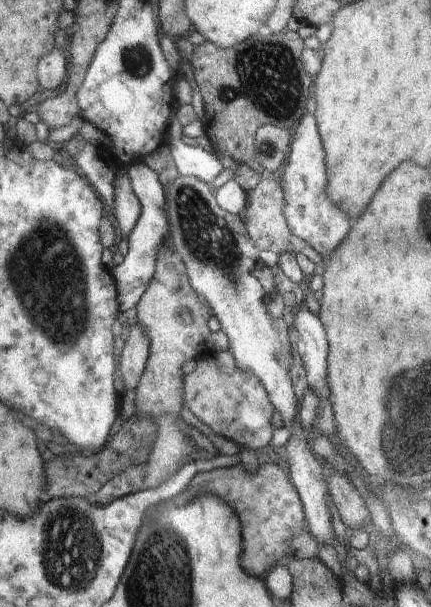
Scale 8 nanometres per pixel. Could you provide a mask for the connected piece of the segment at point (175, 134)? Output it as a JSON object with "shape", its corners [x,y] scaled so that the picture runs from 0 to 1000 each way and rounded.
{"shape":[[[406,189],[392,193],[390,222],[397,222],[394,255],[406,269],[406,282],[413,283],[413,288],[452,292],[452,295],[462,295],[469,300],[476,298],[476,301],[490,305],[499,292],[503,293],[517,278],[513,267],[508,267],[494,250],[480,241],[450,242],[439,239],[439,236],[429,236],[420,199]]]}

